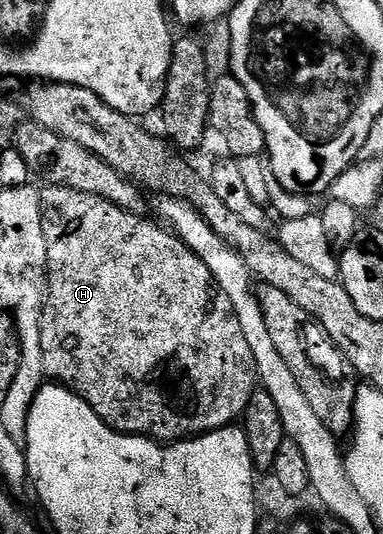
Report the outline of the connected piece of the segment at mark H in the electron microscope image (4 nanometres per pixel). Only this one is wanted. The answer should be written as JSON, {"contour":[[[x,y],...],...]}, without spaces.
{"contour":[[[67,187],[41,188],[43,233],[47,242],[47,267],[44,282],[44,306],[42,328],[40,329],[40,350],[43,353],[43,373],[47,380],[60,383],[70,391],[75,391],[99,417],[116,431],[128,435],[144,435],[155,441],[181,441],[219,431],[241,420],[246,414],[246,406],[256,390],[256,372],[252,349],[244,341],[240,321],[228,301],[228,297],[218,287],[218,282],[208,273],[208,265],[200,261],[196,253],[188,250],[177,235],[157,222],[149,223],[141,219],[141,214],[125,211],[104,197],[92,193],[80,193]]]}

